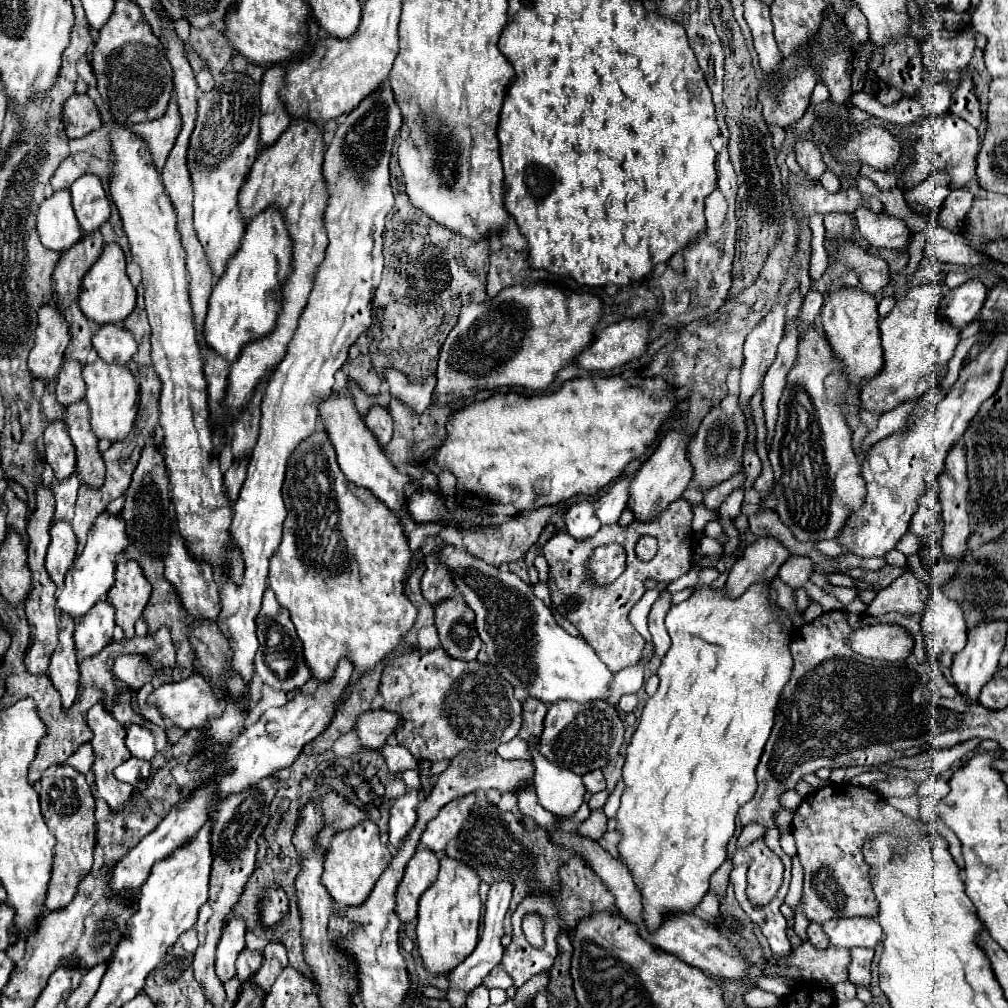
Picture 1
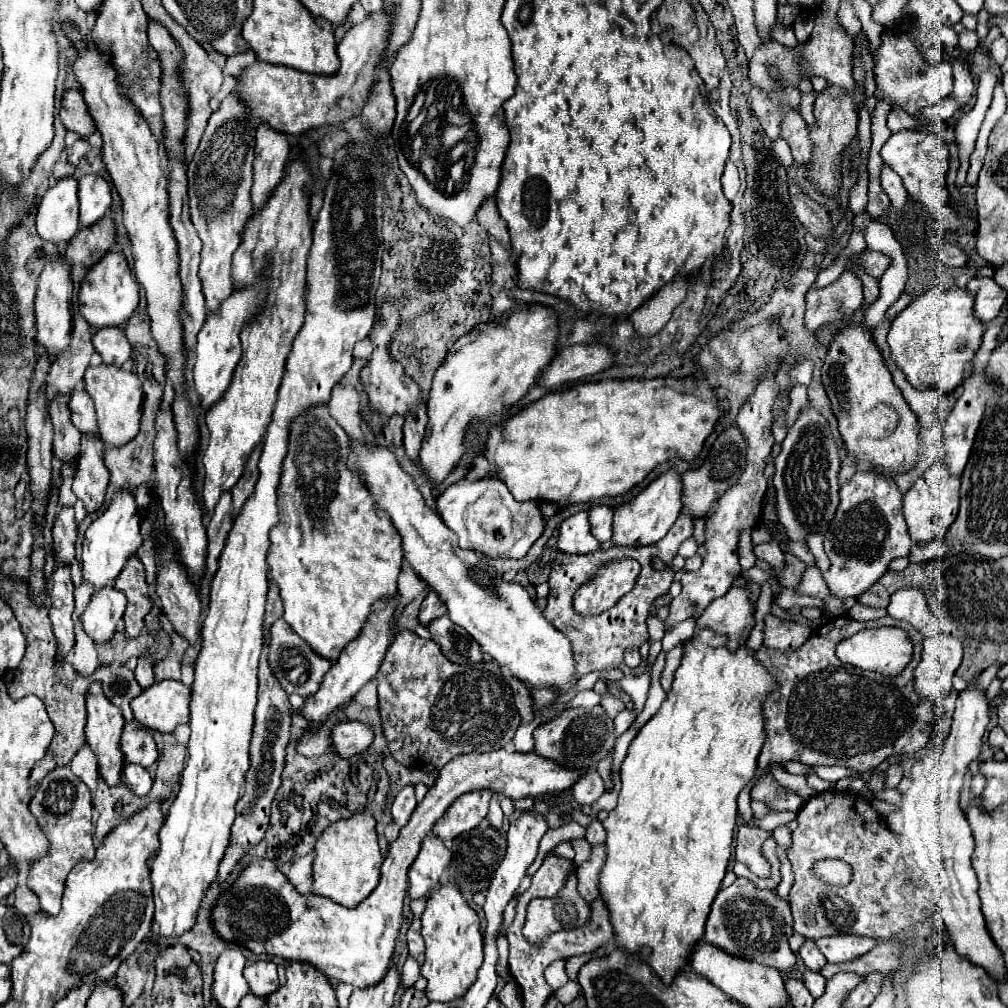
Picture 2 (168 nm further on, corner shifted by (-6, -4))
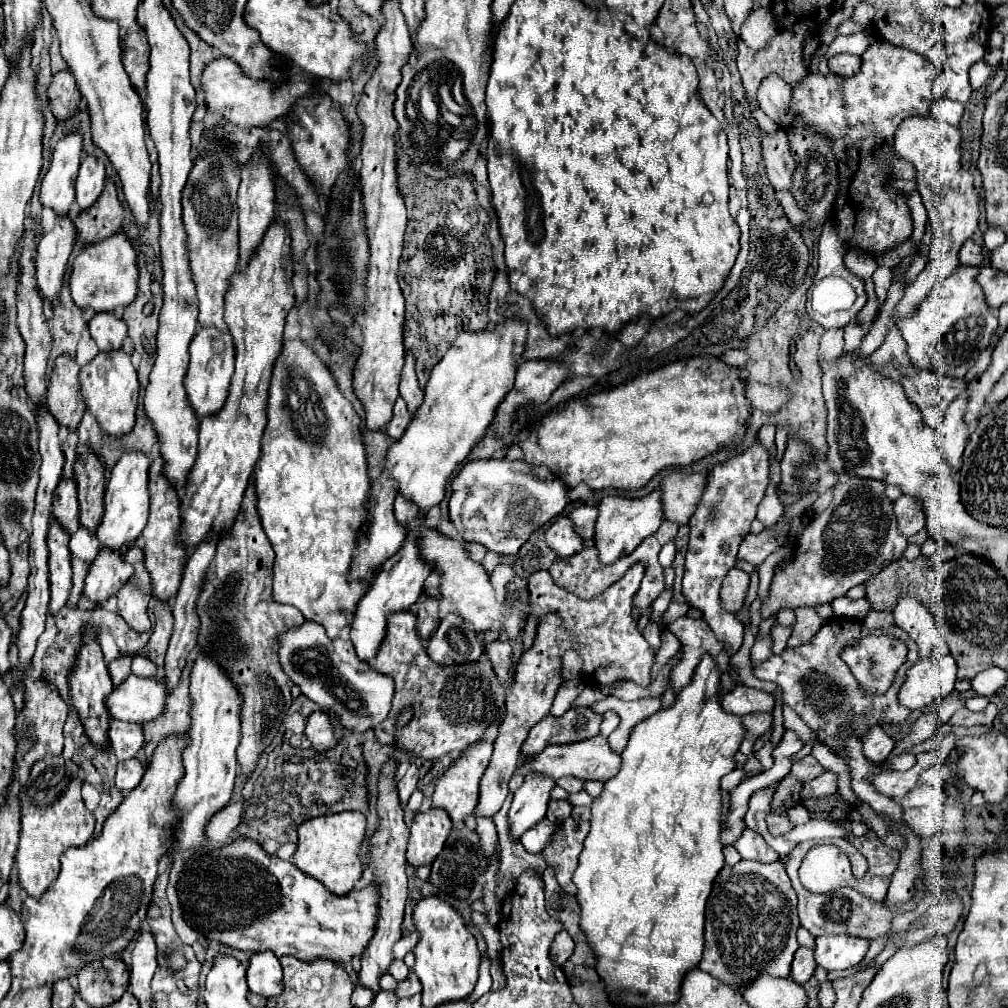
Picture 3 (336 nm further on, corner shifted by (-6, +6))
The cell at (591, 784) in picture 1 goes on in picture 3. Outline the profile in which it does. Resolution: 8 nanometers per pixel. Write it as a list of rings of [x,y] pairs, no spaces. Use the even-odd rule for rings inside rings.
[[[564,777],[564,779],[556,781],[556,785],[560,785],[562,789],[566,789],[568,793],[578,793],[578,791],[582,791],[582,789],[584,789],[584,783],[586,783],[586,781],[582,781],[582,779],[578,779],[578,777]]]

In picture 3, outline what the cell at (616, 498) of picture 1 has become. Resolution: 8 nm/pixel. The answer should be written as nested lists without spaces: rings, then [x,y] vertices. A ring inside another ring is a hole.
[[[582,505],[570,513],[576,531],[584,535],[584,539],[592,539],[596,533],[596,519],[598,519],[598,507],[596,505]]]

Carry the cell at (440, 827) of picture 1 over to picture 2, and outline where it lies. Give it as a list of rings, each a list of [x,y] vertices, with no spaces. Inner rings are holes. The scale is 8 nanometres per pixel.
[[[472,791],[468,795],[460,795],[452,807],[434,823],[432,833],[442,841],[452,841],[464,831],[474,829],[488,813],[492,791]]]

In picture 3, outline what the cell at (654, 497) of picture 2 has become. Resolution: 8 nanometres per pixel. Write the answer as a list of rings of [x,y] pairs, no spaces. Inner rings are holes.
[[[654,489],[650,495],[640,499],[624,499],[608,495],[600,501],[600,515],[596,521],[596,547],[600,553],[600,561],[612,563],[622,555],[632,553],[646,537],[654,535],[664,521],[662,511],[662,489]]]

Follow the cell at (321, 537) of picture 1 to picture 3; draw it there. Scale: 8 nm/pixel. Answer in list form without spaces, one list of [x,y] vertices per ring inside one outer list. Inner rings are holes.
[[[300,339],[284,341],[270,385],[268,425],[262,437],[262,457],[256,463],[252,477],[258,493],[258,515],[276,553],[274,599],[278,603],[294,605],[306,621],[324,625],[330,639],[336,639],[338,633],[350,623],[354,607],[366,593],[364,581],[348,579],[354,547],[358,547],[358,537],[362,535],[360,529],[364,529],[368,521],[366,501],[372,491],[358,425],[360,419],[356,411],[342,397],[334,377],[318,355]]]

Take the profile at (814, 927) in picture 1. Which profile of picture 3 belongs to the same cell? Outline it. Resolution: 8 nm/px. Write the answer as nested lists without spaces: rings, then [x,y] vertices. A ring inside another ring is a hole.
[[[800,947],[794,953],[794,961],[792,961],[792,973],[790,977],[796,979],[798,983],[806,983],[816,969],[816,961],[814,961],[814,949],[808,947]]]

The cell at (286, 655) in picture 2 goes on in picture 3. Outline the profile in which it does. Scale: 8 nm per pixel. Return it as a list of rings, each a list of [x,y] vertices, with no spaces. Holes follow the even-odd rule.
[[[306,621],[280,633],[278,657],[284,673],[292,679],[292,683],[298,685],[308,699],[338,715],[340,723],[348,729],[362,733],[376,727],[388,715],[394,695],[392,679],[382,677],[370,665],[364,665],[364,661],[356,661],[352,643],[342,639],[328,639],[322,625]]]

